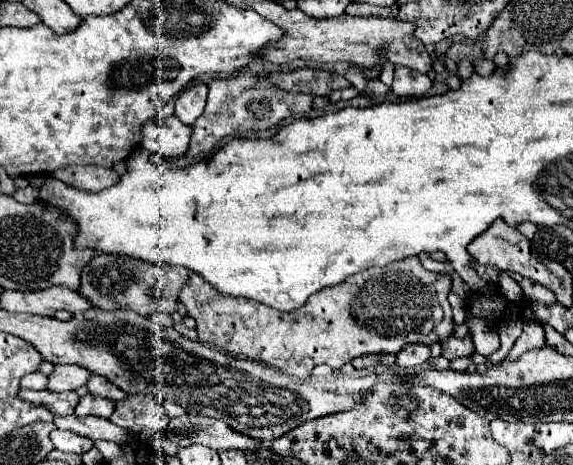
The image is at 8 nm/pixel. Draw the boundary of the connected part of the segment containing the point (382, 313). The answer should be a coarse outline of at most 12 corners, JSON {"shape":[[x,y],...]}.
{"shape":[[417,256],[277,312],[191,272],[199,342],[307,378],[453,334]]}

